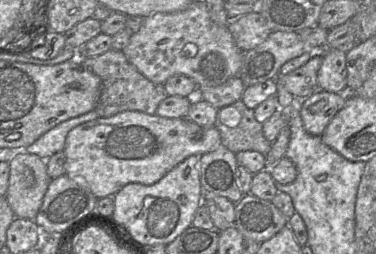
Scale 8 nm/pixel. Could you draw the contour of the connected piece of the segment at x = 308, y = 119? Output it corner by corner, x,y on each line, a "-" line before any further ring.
316,90
303,100
300,116
304,129
313,136
321,136
331,119
341,110
348,95

